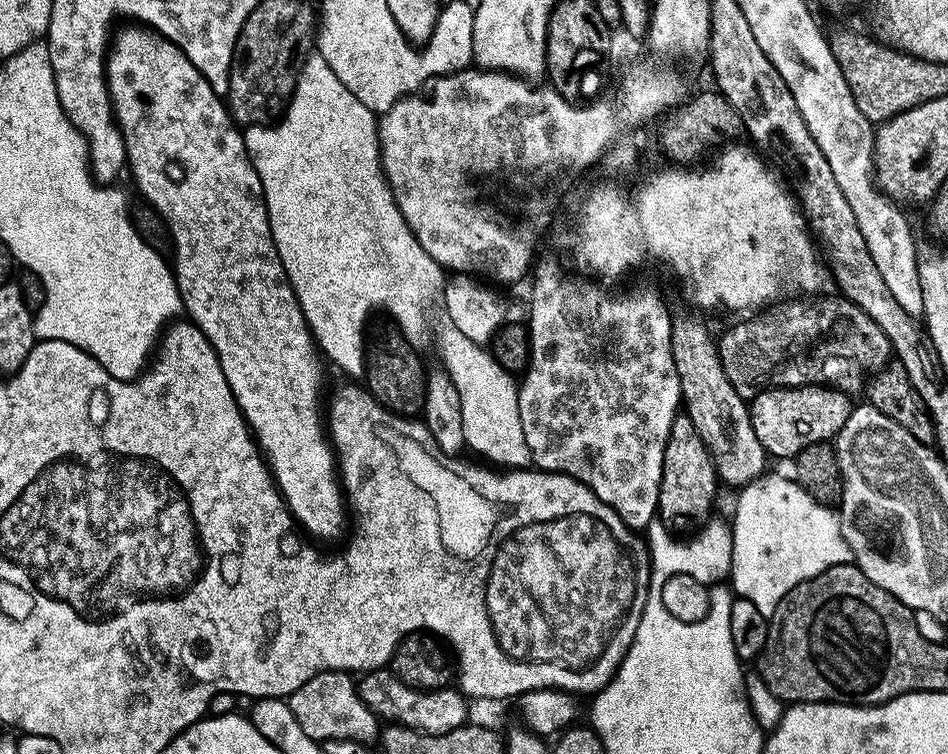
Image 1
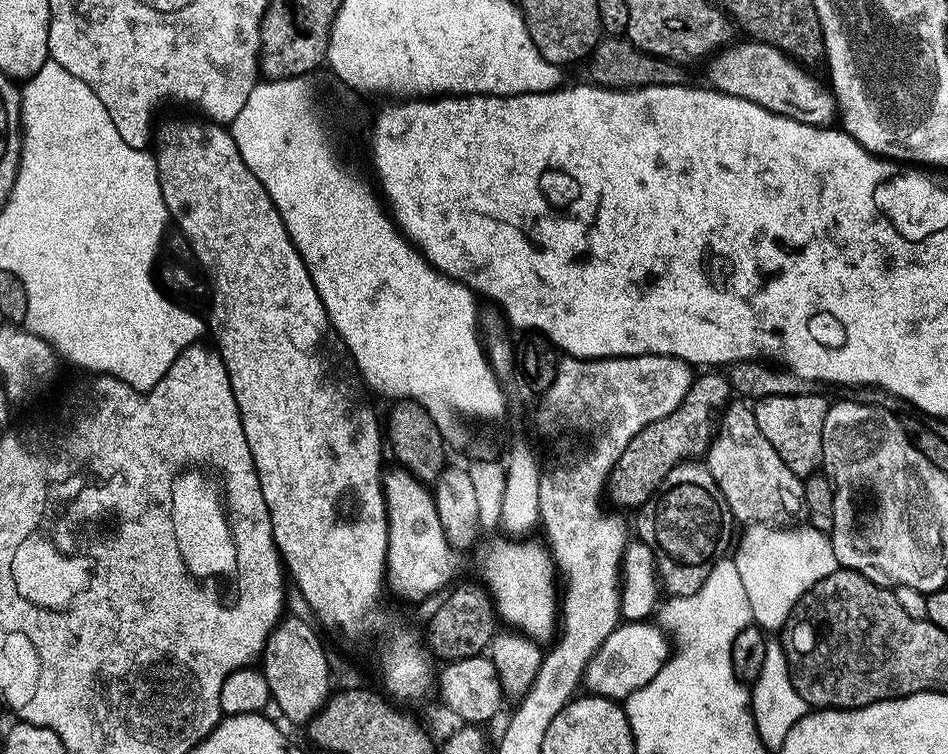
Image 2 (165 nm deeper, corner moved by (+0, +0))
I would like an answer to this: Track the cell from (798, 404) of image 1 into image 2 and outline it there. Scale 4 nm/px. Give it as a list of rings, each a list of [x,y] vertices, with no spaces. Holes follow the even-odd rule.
[[[815,394],[766,398],[755,405],[758,430],[766,434],[766,442],[778,450],[778,458],[782,458],[782,462],[790,466],[798,477],[815,476],[821,471],[824,463],[824,427],[829,407],[829,401]]]

